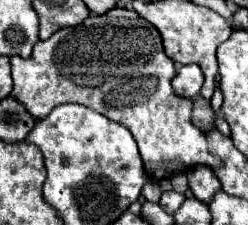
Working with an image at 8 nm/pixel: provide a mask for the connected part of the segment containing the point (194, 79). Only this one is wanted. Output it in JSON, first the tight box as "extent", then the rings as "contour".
{"extent":[173,64,203,100],"contour":[[[195,64],[181,66],[177,76],[173,78],[173,90],[183,98],[193,98],[195,100],[199,96],[201,86],[203,86],[203,72]]]}

